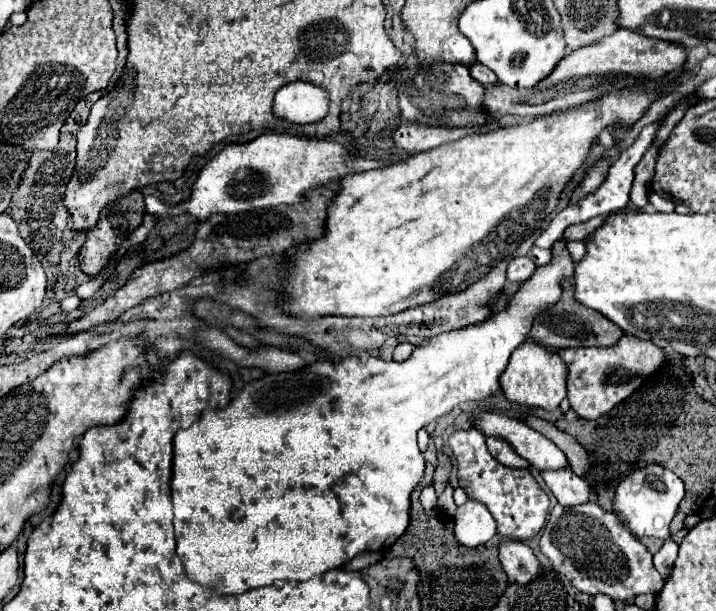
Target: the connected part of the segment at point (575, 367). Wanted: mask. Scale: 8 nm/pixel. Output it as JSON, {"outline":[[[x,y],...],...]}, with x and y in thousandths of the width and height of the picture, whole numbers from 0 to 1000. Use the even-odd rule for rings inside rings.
{"outline":[[[877,547],[869,550],[863,563],[849,566],[849,570],[788,570],[788,573],[782,573],[782,583],[788,586],[788,592],[796,606],[796,612],[793,612],[793,655],[796,655],[796,664],[799,664],[799,671],[807,674],[810,684],[818,684],[818,687],[832,687],[832,684],[849,678],[858,664],[863,664],[883,642],[888,642],[905,615],[916,612],[930,596],[930,583],[927,583],[925,570],[919,570],[908,556],[897,556],[897,553],[877,550]]]}

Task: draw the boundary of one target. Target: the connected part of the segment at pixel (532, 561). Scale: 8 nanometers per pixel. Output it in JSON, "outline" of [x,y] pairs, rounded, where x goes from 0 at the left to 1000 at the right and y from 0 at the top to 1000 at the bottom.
{"outline":[[[704,884],[698,890],[698,923],[712,956],[732,959],[754,939],[754,920],[732,887]]]}

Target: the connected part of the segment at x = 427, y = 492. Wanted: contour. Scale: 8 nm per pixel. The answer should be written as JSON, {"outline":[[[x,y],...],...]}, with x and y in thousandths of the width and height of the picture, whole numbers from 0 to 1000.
{"outline":[[[603,792],[592,795],[589,812],[587,812],[589,828],[592,828],[595,835],[601,835],[601,831],[606,831],[606,828],[609,828],[609,818],[612,818],[612,812],[609,812],[609,805],[606,805],[606,795],[603,795]]]}

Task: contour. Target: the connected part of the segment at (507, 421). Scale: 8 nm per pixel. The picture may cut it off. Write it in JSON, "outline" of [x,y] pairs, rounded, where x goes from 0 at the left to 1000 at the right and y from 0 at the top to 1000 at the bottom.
{"outline":[[[682,671],[676,674],[665,691],[662,700],[668,700],[679,714],[693,714],[709,720],[718,736],[740,756],[749,769],[785,769],[793,763],[791,743],[763,714],[754,707],[737,700],[732,691],[721,684],[709,684],[698,674]]]}

